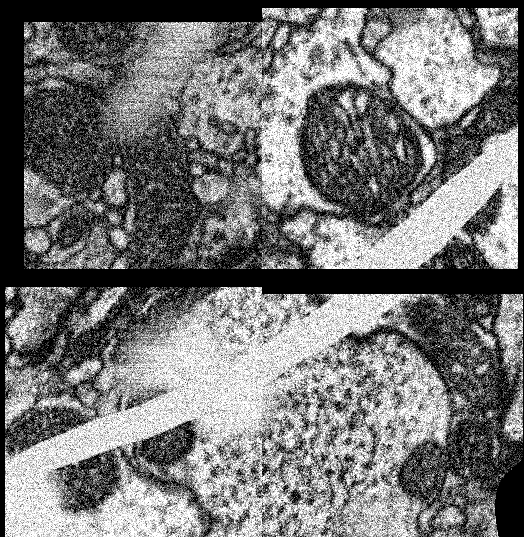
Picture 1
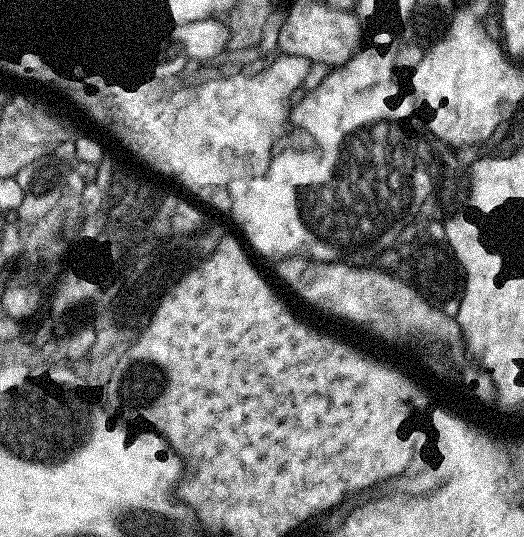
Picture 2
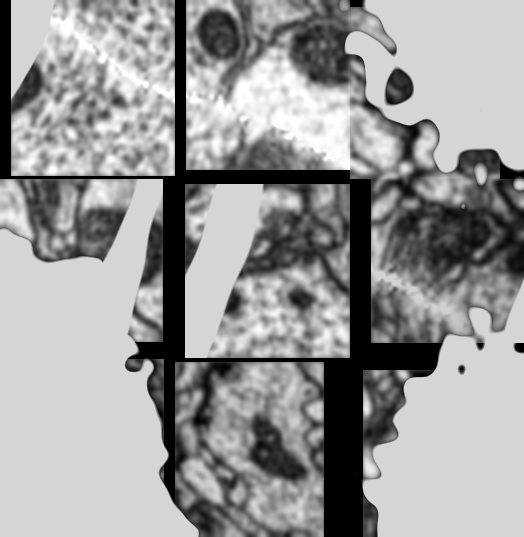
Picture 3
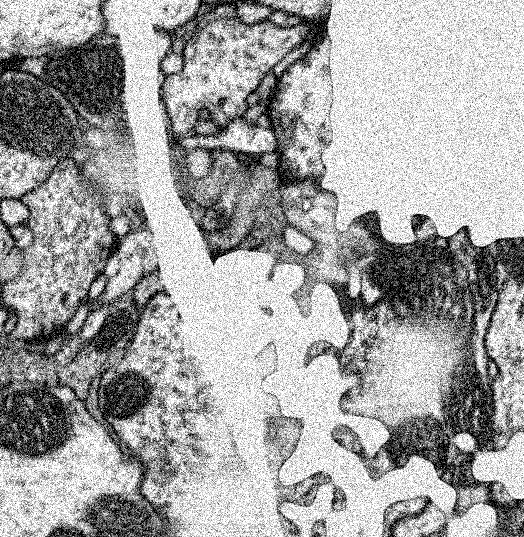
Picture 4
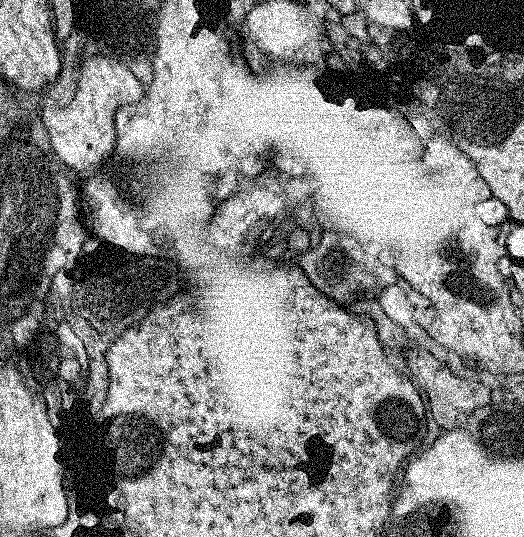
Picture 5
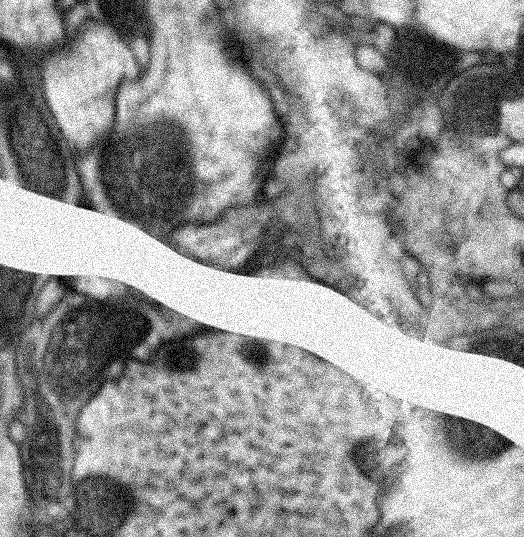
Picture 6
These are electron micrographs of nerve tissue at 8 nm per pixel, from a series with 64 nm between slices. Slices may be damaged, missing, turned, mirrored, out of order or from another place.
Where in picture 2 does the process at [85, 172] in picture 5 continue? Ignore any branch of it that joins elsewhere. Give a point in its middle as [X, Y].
[460, 80]

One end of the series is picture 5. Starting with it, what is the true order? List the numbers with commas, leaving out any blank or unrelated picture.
5, 3, 6, 4, 1, 2

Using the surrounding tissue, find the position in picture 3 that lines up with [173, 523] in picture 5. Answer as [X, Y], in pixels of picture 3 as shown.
[24, 158]

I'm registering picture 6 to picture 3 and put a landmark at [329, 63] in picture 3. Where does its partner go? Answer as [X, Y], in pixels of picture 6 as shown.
[481, 433]

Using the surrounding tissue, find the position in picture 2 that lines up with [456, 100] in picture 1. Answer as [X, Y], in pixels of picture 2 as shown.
[485, 117]

